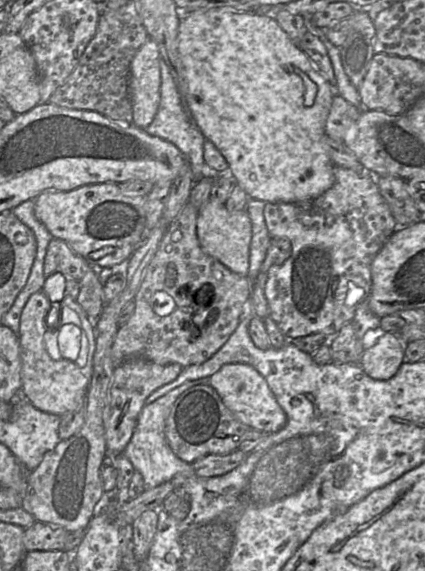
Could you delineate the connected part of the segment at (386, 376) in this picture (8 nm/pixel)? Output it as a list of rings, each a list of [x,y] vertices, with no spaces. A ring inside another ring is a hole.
[[[383,333],[373,346],[364,351],[360,359],[360,365],[370,378],[386,381],[394,377],[405,362],[404,351],[404,343],[397,334]]]

